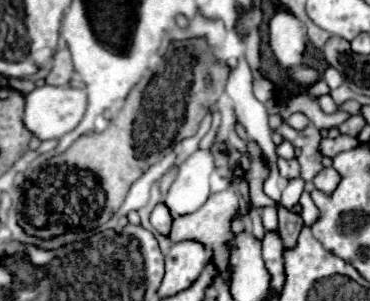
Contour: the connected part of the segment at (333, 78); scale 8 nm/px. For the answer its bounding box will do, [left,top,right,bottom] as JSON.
[323,67,344,88]

